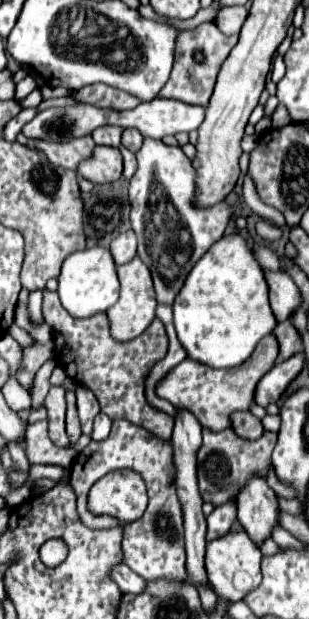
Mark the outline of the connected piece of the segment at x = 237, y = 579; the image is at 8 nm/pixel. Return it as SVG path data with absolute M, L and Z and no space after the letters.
M244 530L228 532L220 538L210 540L206 546L206 572L210 584L214 586L214 592L228 602L242 600L262 580L260 560L262 560L260 548L250 540L250 536Z

